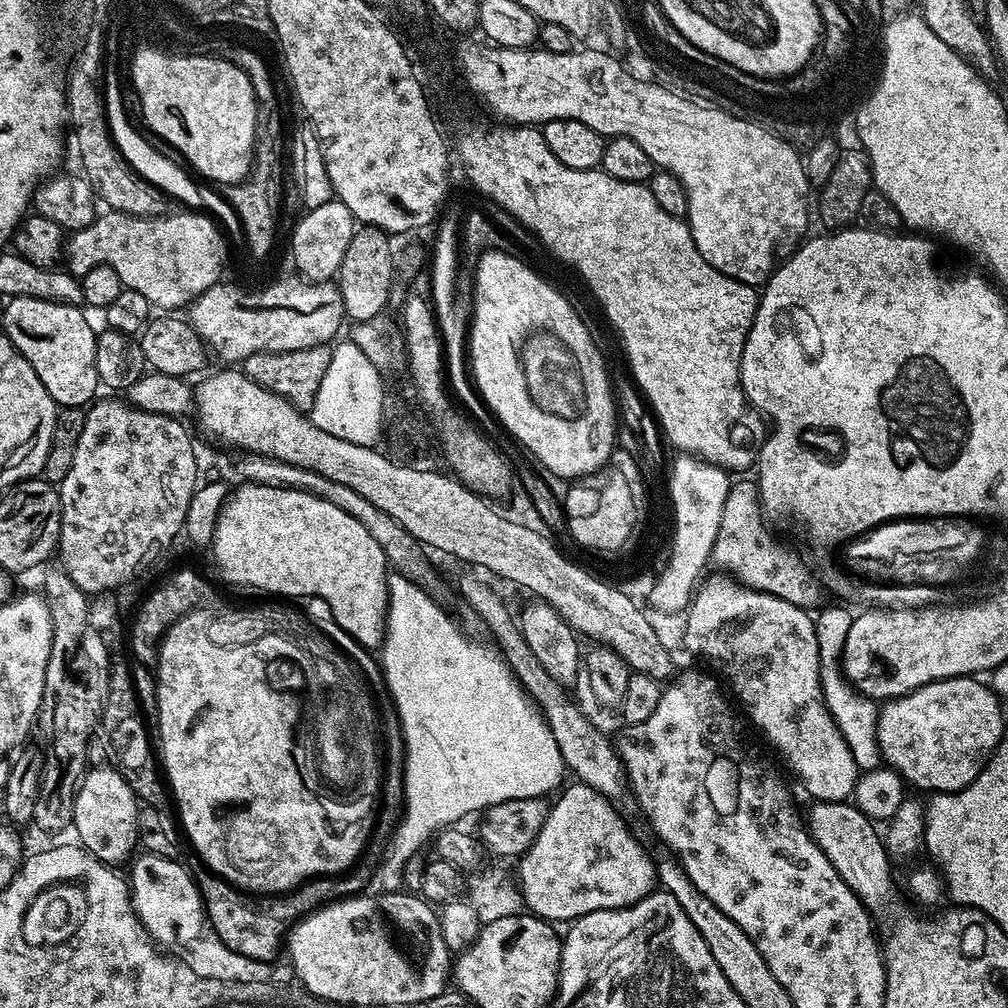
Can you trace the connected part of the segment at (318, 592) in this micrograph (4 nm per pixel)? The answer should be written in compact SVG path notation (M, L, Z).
M251 482L241 485L221 505L210 543L221 574L232 584L261 588L276 596L317 596L328 603L337 626L346 635L353 636L364 648L379 649L384 642L388 618L390 565L382 546L374 542L374 534L370 534L358 518L346 514L346 510L338 510L338 506L303 488L275 488Z

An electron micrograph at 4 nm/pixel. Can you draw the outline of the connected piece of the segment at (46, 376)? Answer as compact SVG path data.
M13 296L5 304L8 305L4 308L3 335L8 336L22 358L34 366L34 374L42 378L42 386L46 386L57 405L84 408L97 395L96 388L101 387L95 369L97 329L88 325L87 318L75 304L29 296Z

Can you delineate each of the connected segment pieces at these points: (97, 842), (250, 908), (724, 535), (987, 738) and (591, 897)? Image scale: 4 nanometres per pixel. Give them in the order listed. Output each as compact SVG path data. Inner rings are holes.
M112 766L89 767L76 789L76 801L72 807L71 827L76 828L75 839L91 856L96 856L106 865L117 866L133 855L132 847L137 847L137 811L136 796L120 771Z
M396 758L389 764L387 761L382 772L378 811L375 813L372 834L368 837L368 843L360 859L346 872L305 880L291 892L283 894L253 894L237 888L230 881L216 875L203 860L193 859L190 871L195 877L196 889L200 891L208 924L230 951L248 959L270 962L279 952L281 955L282 941L292 925L315 912L317 908L323 908L325 904L332 903L333 900L347 900L350 896L361 895L369 887L372 874L384 859L384 851L392 841L392 836L396 833L396 827L403 816L404 762L403 759Z
M740 480L737 484L735 481L729 487L718 538L712 547L711 563L720 567L717 569L727 570L741 584L753 588L756 592L769 592L770 595L797 604L800 608L811 609L811 604L816 604L821 596L812 592L812 584L808 584L808 576L797 560L789 558L780 548L773 547L772 541L764 536L759 516L756 516L760 502L760 494L753 481L752 484L748 480Z
M971 676L935 680L893 703L896 705L892 712L900 720L912 720L916 712L925 712L928 716L936 712L936 724L900 724L893 736L879 737L883 759L910 786L928 790L930 794L960 792L976 780L1000 741L1005 739L1001 697L987 683L979 684L978 681Z
M573 783L559 793L561 796L556 801L551 801L548 816L538 838L534 838L528 851L518 860L521 888L519 891L522 893L523 903L528 903L527 911L549 922L571 922L594 910L629 908L631 904L636 904L653 891L657 883L653 860L644 853L643 848L624 825L623 818L616 813L617 805L589 785Z

